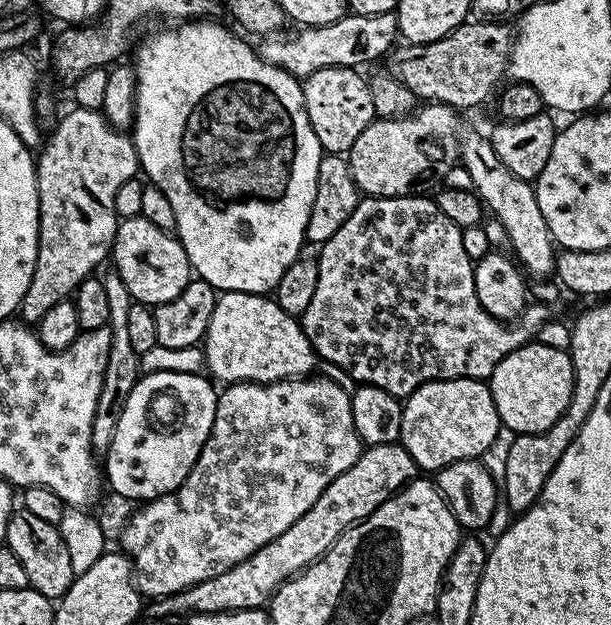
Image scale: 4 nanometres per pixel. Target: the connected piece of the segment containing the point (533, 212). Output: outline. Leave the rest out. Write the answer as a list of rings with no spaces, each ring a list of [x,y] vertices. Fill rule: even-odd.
[[[471,131],[462,136],[459,145],[459,159],[462,166],[469,171],[472,178],[473,190],[479,196],[482,206],[491,210],[490,214],[497,219],[501,225],[505,227],[510,242],[510,250],[528,272],[532,271],[535,277],[547,277],[555,270],[555,257],[557,254],[557,244],[551,237],[551,230],[545,221],[545,217],[541,213],[541,205],[537,205],[537,197],[535,196],[535,188],[528,180],[517,177],[513,173],[509,173],[509,169],[505,169],[505,165],[501,161],[501,157],[497,157],[494,142],[490,138],[487,139],[477,132]]]

